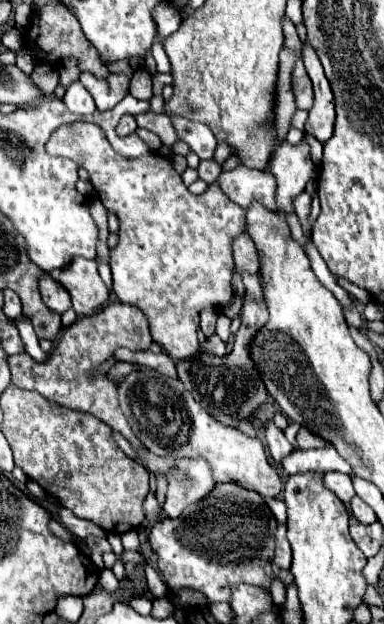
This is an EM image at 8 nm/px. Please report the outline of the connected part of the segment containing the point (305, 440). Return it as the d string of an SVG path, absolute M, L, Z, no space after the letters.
M305 427L299 429L297 433L297 443L299 443L299 449L319 449L319 447L327 447L329 443L323 441L321 437L313 435L311 431L307 431Z

